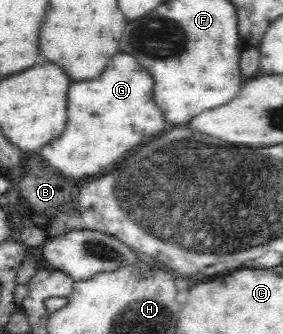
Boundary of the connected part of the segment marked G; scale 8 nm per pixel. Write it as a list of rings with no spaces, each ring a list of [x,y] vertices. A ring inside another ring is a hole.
[[[119,52],[111,58],[113,62],[105,72],[95,80],[72,82],[69,85],[67,96],[67,125],[60,138],[42,146],[38,151],[39,156],[47,162],[50,168],[55,168],[59,174],[67,178],[94,178],[101,174],[107,174],[109,168],[119,160],[119,156],[125,156],[127,150],[145,144],[151,136],[157,136],[165,130],[167,122],[161,114],[161,109],[154,102],[153,76],[141,68],[141,64],[125,52]]]

